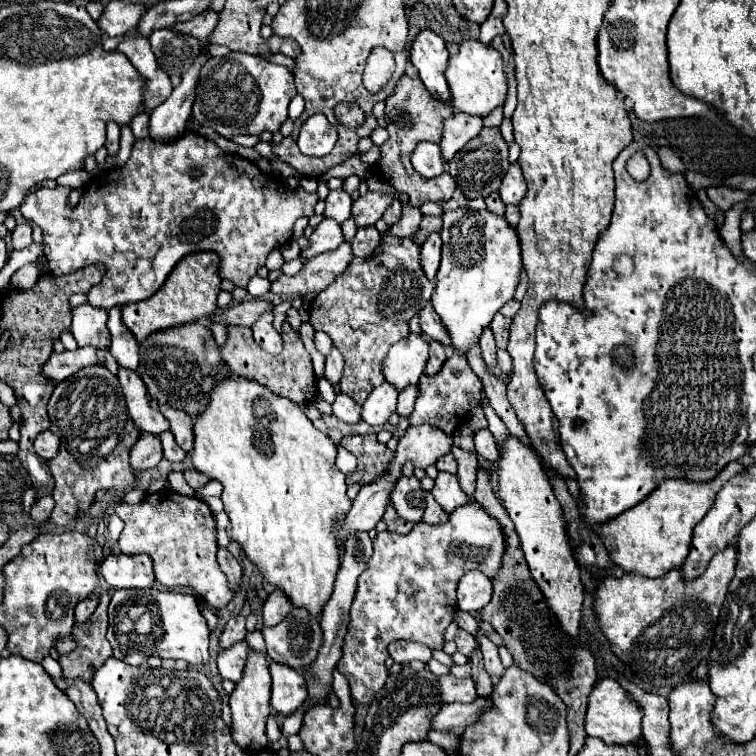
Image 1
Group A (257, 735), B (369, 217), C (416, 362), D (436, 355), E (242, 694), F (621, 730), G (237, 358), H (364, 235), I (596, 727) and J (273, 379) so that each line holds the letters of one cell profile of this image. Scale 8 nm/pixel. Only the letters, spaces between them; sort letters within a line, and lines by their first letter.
A E
B
C
D
F I
G J
H

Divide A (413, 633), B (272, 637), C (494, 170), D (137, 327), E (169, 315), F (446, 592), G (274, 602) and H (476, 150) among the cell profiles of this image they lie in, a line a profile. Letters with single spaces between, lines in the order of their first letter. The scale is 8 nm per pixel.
A F
B
C H
D E
G

